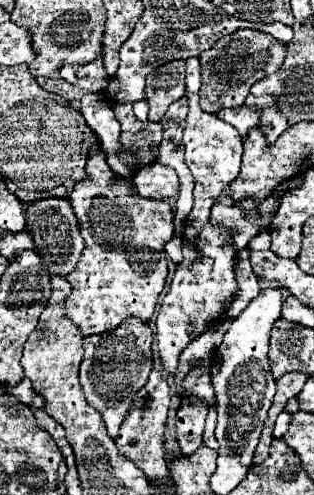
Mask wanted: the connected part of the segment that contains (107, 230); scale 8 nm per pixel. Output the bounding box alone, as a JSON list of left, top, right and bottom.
[66,144,174,336]

